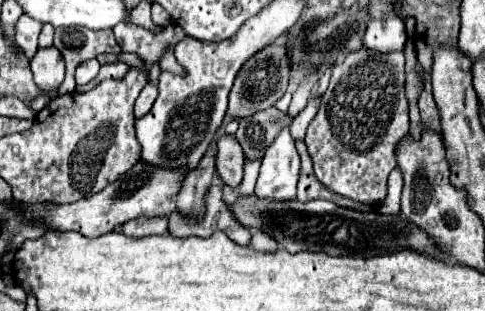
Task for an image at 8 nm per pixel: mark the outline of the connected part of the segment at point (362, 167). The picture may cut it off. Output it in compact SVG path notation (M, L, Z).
M361 49L333 67L323 103L305 135L313 171L331 191L367 205L375 205L385 197L387 177L397 167L397 139L409 131L403 65L401 51L383 55Z

